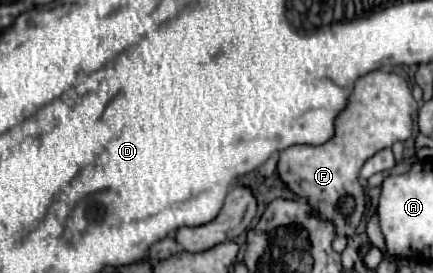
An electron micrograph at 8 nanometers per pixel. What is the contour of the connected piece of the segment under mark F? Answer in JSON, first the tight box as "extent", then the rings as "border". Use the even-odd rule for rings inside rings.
{"extent":[277,71,417,235],"border":[[[371,71],[357,79],[355,89],[349,97],[347,107],[335,119],[335,135],[319,145],[293,145],[287,147],[281,157],[277,171],[281,179],[289,185],[293,193],[307,199],[313,209],[319,209],[321,215],[337,227],[341,235],[357,233],[357,225],[365,211],[365,193],[359,185],[359,169],[363,163],[373,157],[377,151],[391,147],[395,141],[405,141],[413,131],[413,113],[417,111],[417,101],[411,95],[407,81],[401,75]],[[351,195],[355,199],[355,209],[351,215],[345,215],[339,199]]]}

